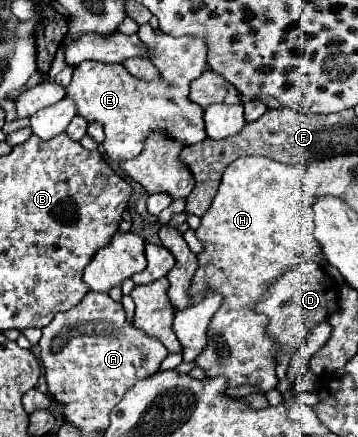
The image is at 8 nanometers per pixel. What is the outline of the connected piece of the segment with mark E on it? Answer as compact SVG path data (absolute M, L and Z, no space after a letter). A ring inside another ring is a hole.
M149 23L140 26L138 32L146 32L146 46L152 50L152 64L160 70L162 80L138 80L124 70L122 64L82 62L74 66L72 82L68 86L68 98L74 100L76 110L88 122L96 120L104 126L106 140L102 142L104 154L112 160L128 160L138 156L144 138L160 128L170 138L182 144L196 144L206 138L206 128L198 104L188 100L188 86L206 70L206 48L200 38L192 36L168 36L156 34Z

